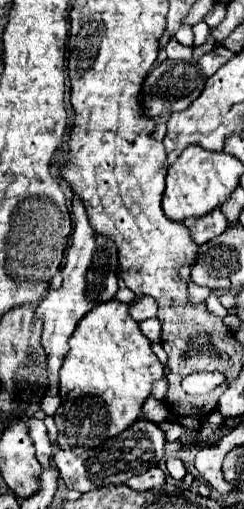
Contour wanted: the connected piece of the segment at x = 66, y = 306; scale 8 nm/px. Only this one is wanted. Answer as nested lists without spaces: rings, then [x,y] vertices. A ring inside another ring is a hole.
[[[79,195],[71,197],[71,219],[73,219],[73,231],[71,231],[71,243],[69,249],[65,251],[65,263],[61,263],[61,275],[63,275],[63,285],[57,291],[49,291],[47,297],[39,303],[37,307],[37,317],[43,319],[43,339],[41,345],[47,353],[49,359],[49,391],[45,399],[41,401],[41,409],[47,415],[53,415],[55,409],[59,407],[59,367],[63,363],[63,357],[67,355],[67,341],[83,313],[93,309],[95,305],[109,301],[117,293],[117,267],[119,267],[119,255],[117,255],[117,245],[113,239],[97,233],[87,217],[85,205],[79,199]]]

